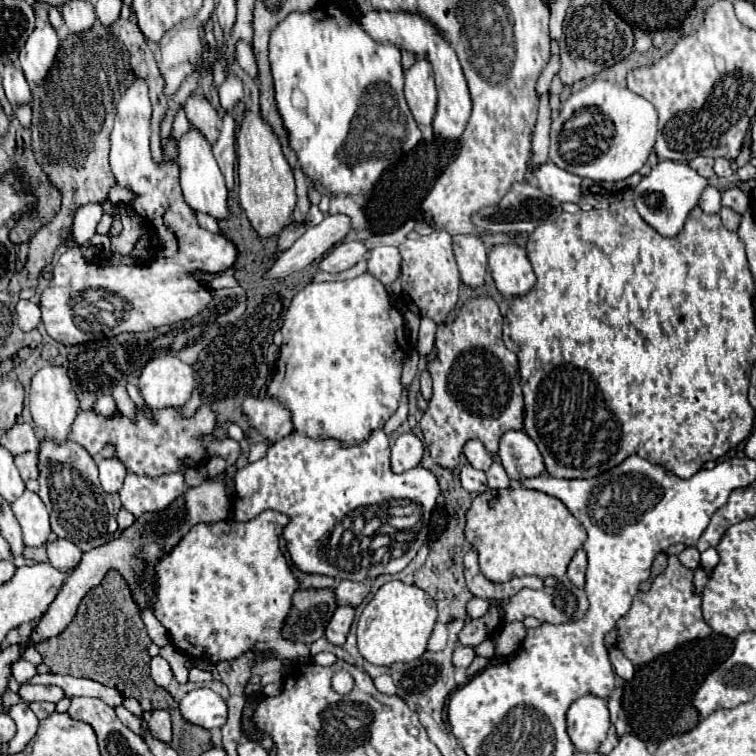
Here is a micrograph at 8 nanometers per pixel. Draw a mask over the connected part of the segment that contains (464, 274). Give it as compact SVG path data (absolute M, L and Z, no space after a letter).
M455 235L453 251L459 265L459 275L463 285L481 287L487 273L487 249L483 241L475 235Z

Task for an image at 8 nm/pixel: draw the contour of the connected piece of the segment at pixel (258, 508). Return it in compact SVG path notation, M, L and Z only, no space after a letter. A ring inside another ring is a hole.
M381 429L373 431L373 435L365 439L365 443L359 443L357 447L349 449L341 447L339 443L333 443L333 439L321 439L313 443L313 439L305 439L305 435L297 435L293 431L281 441L269 445L267 455L263 459L249 463L237 471L237 499L233 505L233 519L245 523L267 509L287 515L289 523L283 527L283 539L287 541L287 551L293 565L303 573L329 575L335 579L365 579L385 573L399 573L409 565L409 561L417 555L419 547L427 539L429 517L439 497L439 489L435 475L421 465L407 473L395 475L389 469L389 451L389 437ZM391 499L409 499L417 507L421 507L423 527L417 535L407 535L403 539L391 537L391 543L383 551L381 563L375 563L367 571L357 575L333 567L327 559L319 555L325 535L329 535L335 523L343 521L347 513L355 511L357 507L381 505Z

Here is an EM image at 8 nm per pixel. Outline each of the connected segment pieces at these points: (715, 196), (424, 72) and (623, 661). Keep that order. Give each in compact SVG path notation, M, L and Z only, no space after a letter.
M705 187L705 191L699 197L699 207L705 213L719 213L721 211L721 193L715 187Z
M417 57L415 63L405 69L405 99L415 121L419 125L431 125L437 107L437 91L431 65L425 57Z
M613 647L613 649L609 651L609 657L611 657L611 663L613 663L617 675L623 677L625 681L631 681L635 669L633 669L633 663L623 655L623 651L621 651L619 647Z

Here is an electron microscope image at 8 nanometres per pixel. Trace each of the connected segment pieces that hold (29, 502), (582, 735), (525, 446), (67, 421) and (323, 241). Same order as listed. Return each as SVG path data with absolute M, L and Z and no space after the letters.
M25 491L13 505L11 505L21 529L25 545L29 547L41 547L47 543L47 537L51 533L49 527L49 513L39 499L37 493Z
M593 695L577 699L567 711L567 733L577 751L593 753L609 731L607 701Z
M507 431L499 443L501 465L505 467L511 481L537 477L545 471L537 445L523 431Z
M45 365L41 371L37 371L33 375L31 391L29 391L29 409L31 409L33 423L43 433L43 439L53 441L57 445L61 445L69 439L71 425L73 425L75 417L79 415L79 399L73 391L73 385L71 385L71 379L69 379L65 367Z
M325 215L323 223L307 227L307 231L287 249L263 279L285 279L293 271L305 269L313 261L319 261L337 241L341 241L351 229L351 221L345 215Z

